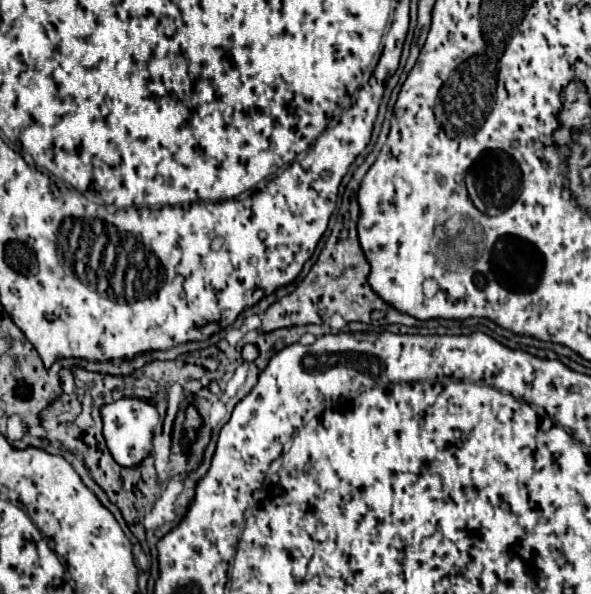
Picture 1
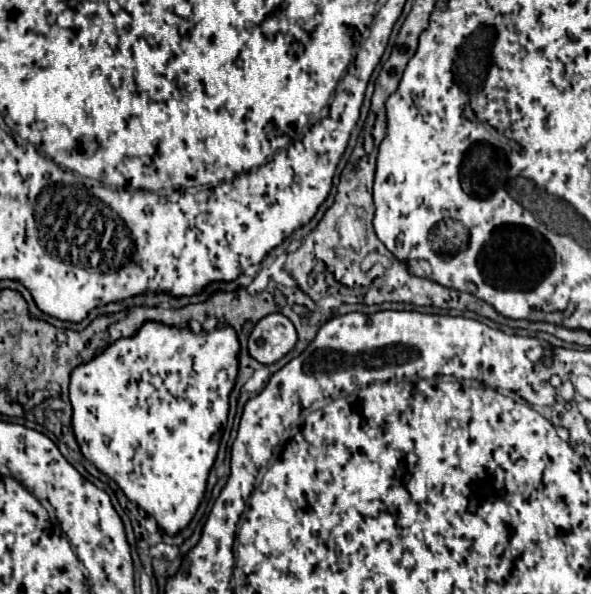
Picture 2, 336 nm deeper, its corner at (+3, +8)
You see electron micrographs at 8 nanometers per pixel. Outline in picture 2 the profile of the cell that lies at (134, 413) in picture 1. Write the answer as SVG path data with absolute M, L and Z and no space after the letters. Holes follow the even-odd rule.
M147 322L141 326L141 330L133 336L133 338L121 338L115 344L111 344L103 354L99 354L97 358L93 358L87 364L81 364L73 370L71 374L71 386L69 386L69 398L71 398L71 406L73 406L73 432L75 438L81 446L83 456L95 464L95 468L103 474L107 474L111 480L117 482L117 486L125 492L125 496L131 502L137 502L149 516L153 516L159 524L159 528L163 528L167 534L177 534L179 530L183 530L191 518L197 512L197 506L205 494L205 484L207 484L207 476L209 470L215 462L217 450L219 450L219 438L221 438L221 428L227 422L227 412L229 412L229 392L235 384L235 376L237 376L237 352L239 352L239 340L237 334L231 326L221 326L215 328L211 332L201 332L201 334L193 334L191 330L181 330L181 328L171 328L171 326L163 326L163 324L155 324L155 322Z

